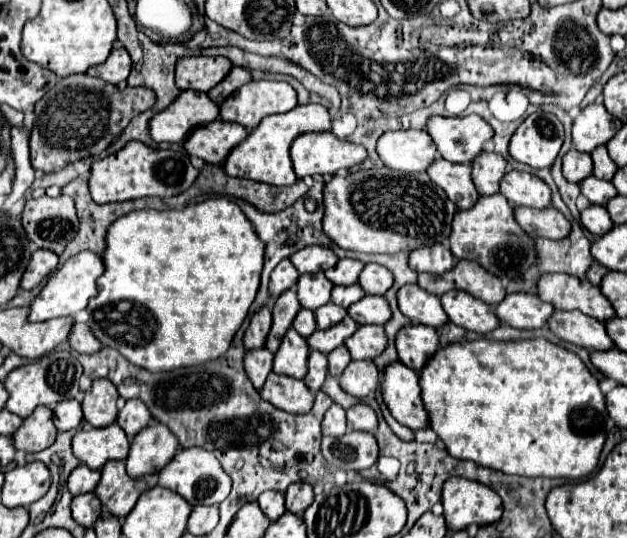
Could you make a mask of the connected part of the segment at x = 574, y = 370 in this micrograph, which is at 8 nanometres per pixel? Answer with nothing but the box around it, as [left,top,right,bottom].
[420,339,608,479]

